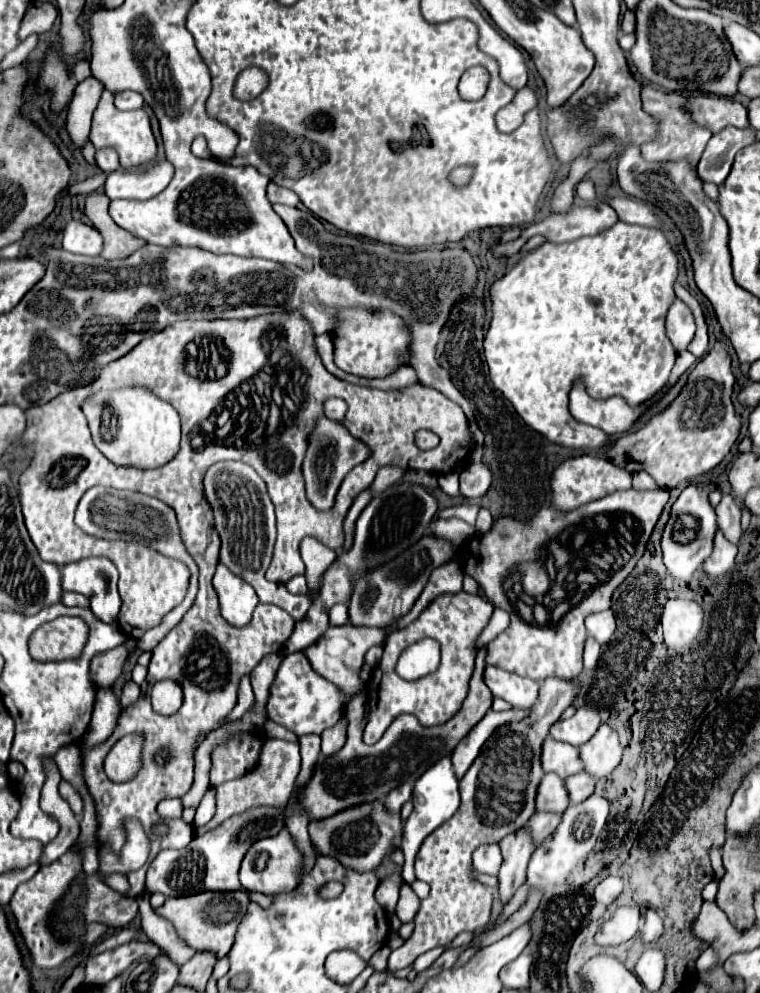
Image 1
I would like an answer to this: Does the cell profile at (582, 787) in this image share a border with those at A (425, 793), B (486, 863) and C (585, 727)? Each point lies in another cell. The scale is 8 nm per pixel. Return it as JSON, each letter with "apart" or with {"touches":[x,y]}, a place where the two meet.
{"A":"apart","B":"apart","C":"apart"}

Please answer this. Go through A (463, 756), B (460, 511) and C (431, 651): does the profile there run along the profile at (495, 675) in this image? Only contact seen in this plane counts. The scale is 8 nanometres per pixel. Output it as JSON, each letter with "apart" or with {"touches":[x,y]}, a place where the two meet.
{"A":{"touches":[521,707]},"B":"apart","C":"apart"}

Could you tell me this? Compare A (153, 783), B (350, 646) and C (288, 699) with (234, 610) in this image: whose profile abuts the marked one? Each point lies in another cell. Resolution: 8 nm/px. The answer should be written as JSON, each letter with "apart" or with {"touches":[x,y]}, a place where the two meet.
{"A":{"touches":[219,605]},"B":"apart","C":"apart"}

